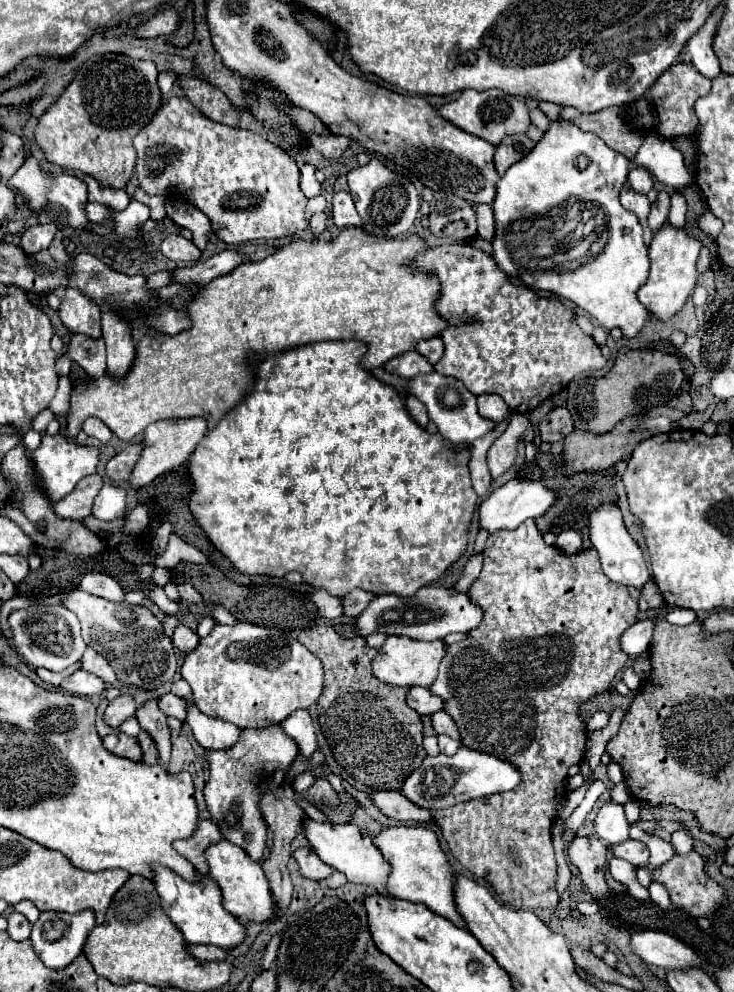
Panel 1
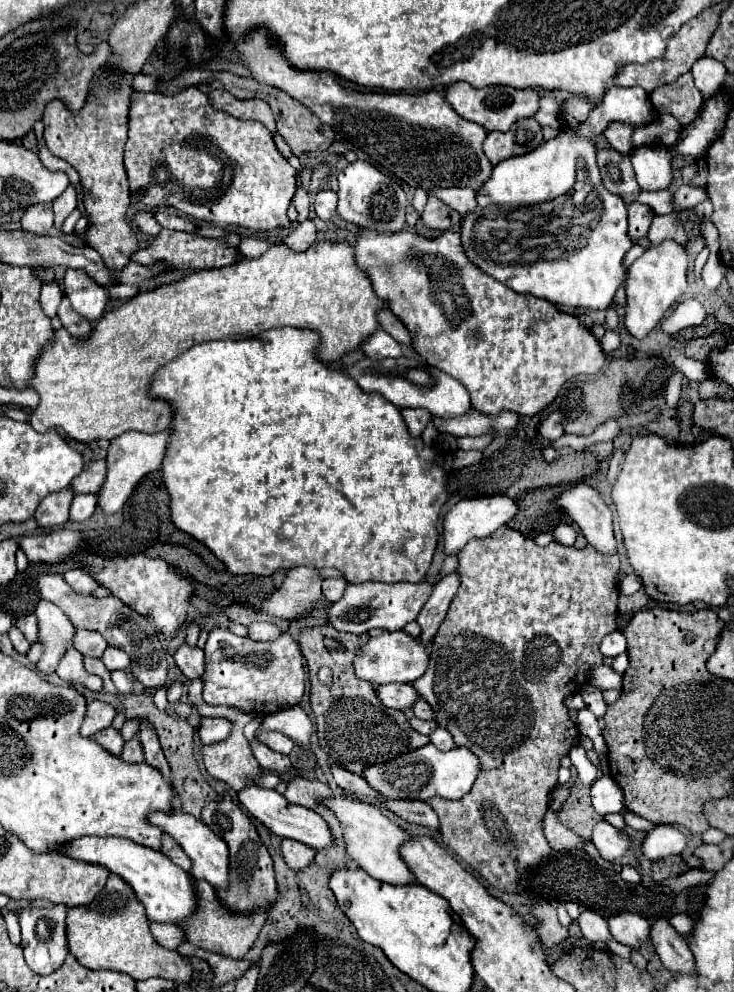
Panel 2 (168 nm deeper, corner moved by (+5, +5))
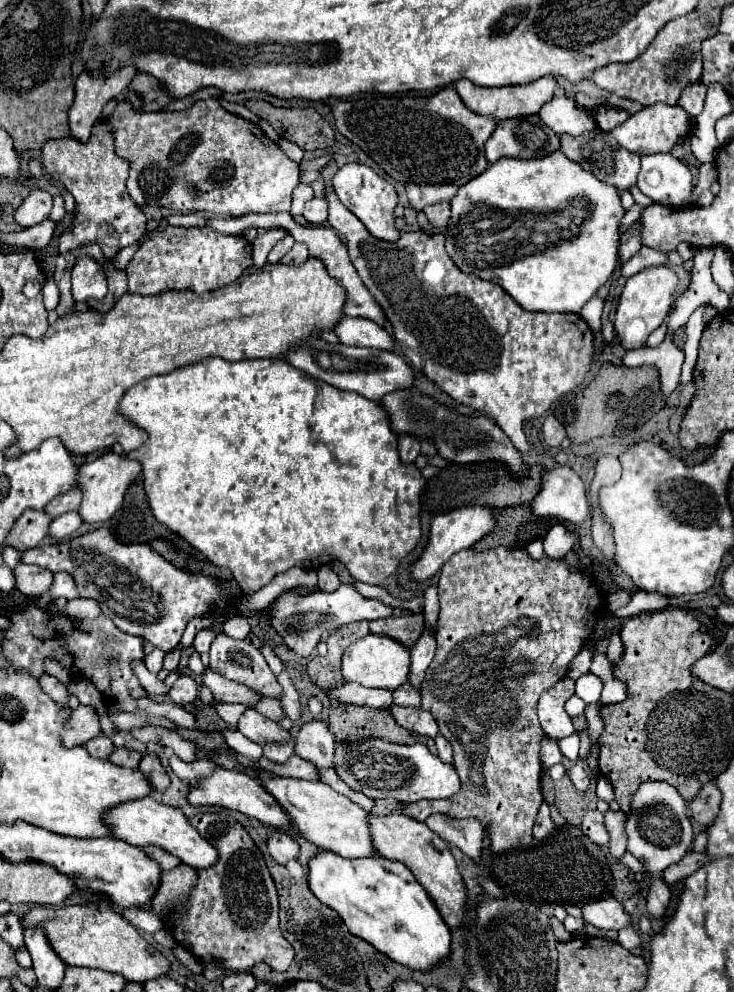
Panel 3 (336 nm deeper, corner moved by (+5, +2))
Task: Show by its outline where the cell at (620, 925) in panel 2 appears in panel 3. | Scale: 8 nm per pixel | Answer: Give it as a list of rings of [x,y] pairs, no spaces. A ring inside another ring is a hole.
[[[607,898],[603,902],[589,902],[583,906],[583,918],[585,922],[593,924],[601,930],[623,930],[633,924],[631,914],[627,914],[615,898]]]

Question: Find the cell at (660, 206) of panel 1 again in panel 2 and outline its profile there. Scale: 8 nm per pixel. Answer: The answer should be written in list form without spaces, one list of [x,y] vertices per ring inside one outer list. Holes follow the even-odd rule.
[[[631,203],[629,205],[629,237],[633,241],[639,241],[641,237],[647,235],[651,221],[653,221],[653,209],[649,205],[641,203]]]

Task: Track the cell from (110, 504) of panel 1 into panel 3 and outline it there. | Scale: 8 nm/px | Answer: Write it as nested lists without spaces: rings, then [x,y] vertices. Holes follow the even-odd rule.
[[[79,512],[61,514],[61,516],[57,516],[57,518],[51,522],[51,536],[63,540],[63,538],[67,538],[69,534],[73,534],[81,524],[83,524],[83,520],[81,520]]]

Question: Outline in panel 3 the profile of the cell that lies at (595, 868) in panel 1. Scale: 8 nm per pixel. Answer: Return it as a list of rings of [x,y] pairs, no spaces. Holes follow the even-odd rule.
[[[543,802],[541,810],[537,814],[535,826],[533,826],[533,836],[535,836],[535,840],[545,840],[545,838],[549,838],[553,834],[553,830],[555,830],[555,824],[553,824],[553,820],[549,816],[549,806]]]

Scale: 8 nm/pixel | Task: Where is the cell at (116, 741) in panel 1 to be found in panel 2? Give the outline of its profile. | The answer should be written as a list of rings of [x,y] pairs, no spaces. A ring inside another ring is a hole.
[[[113,727],[103,729],[103,731],[97,731],[97,733],[93,735],[93,739],[95,739],[105,751],[109,751],[109,753],[113,753],[113,755],[121,755],[123,739],[121,739],[119,731],[115,731]]]

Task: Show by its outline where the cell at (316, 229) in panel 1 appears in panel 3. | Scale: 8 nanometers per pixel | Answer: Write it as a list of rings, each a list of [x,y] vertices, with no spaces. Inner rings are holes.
[[[295,242],[293,248],[281,258],[281,262],[283,262],[283,264],[301,264],[301,262],[305,262],[307,258],[309,258],[307,246],[305,246],[303,242]]]

